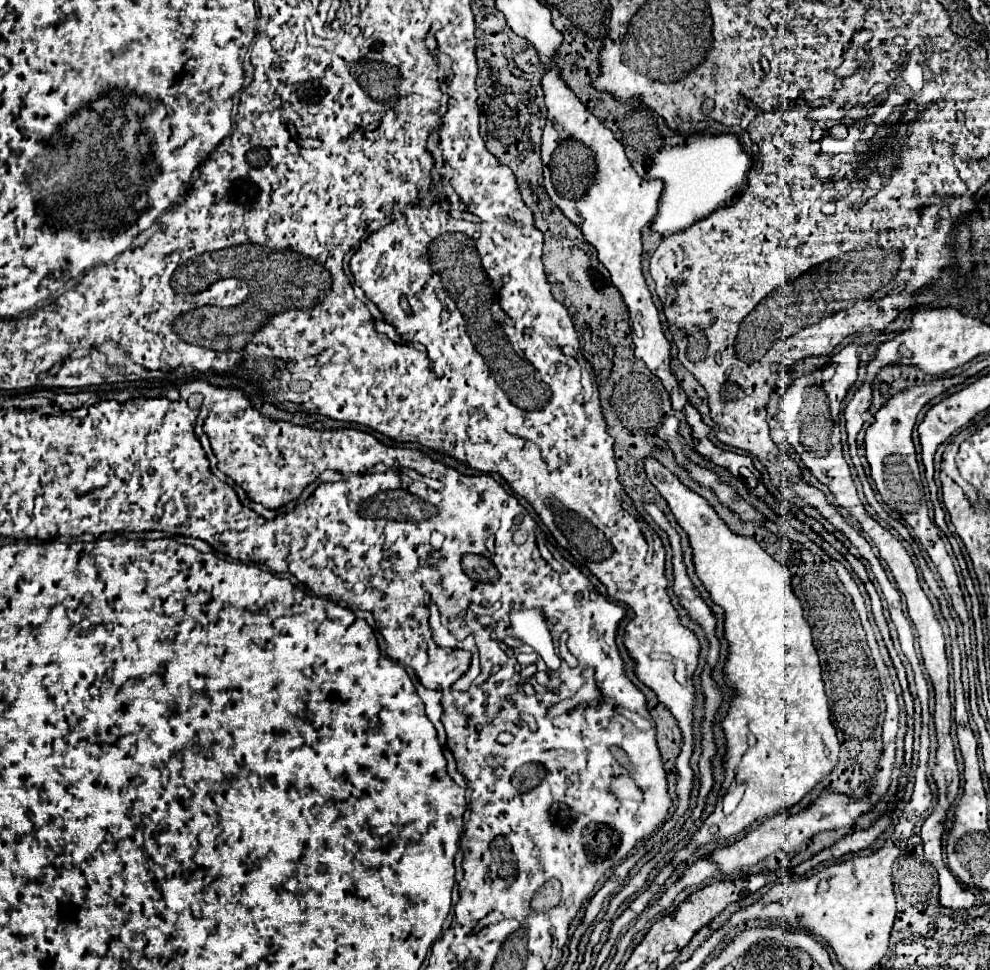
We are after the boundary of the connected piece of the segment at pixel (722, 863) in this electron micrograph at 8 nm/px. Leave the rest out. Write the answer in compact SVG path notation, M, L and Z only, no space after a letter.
M869 622L863 624L865 628L865 634L867 634L867 644L871 648L871 656L873 656L873 662L875 662L875 668L879 672L879 680L881 680L881 686L883 686L883 696L885 696L885 704L887 704L887 716L885 716L883 722L883 754L879 758L879 764L877 764L877 772L873 776L873 780L869 782L869 792L865 798L857 798L857 796L847 796L847 794L839 794L839 792L833 792L833 790L823 790L819 794L819 798L805 810L797 812L797 814L785 814L785 812L779 812L771 818L767 818L765 822L761 822L759 826L755 826L751 832L747 832L741 840L737 840L735 844L731 846L725 846L725 848L719 848L713 852L711 858L707 860L695 860L693 864L687 866L687 870L683 872L683 876L665 890L665 894L651 906L649 914L655 916L659 914L661 910L669 908L669 904L675 900L675 896L687 888L687 886L703 886L705 880L709 880L713 874L723 874L723 876L735 876L739 870L743 868L749 868L749 866L755 866L759 860L763 860L765 856L777 852L777 850L793 850L797 846L801 846L805 840L813 838L813 834L821 832L821 830L837 830L837 828L843 828L843 826L853 826L857 822L857 818L861 816L861 812L867 812L873 808L873 804L879 800L881 796L881 790L887 790L889 788L889 780L891 780L891 770L893 770L893 760L895 760L895 736L897 736L897 720L899 720L899 706L897 706L897 698L895 698L895 690L893 690L893 682L891 682L891 676L889 676L889 670L879 654L879 648L877 648L877 642L875 642L875 634L873 634L873 628Z

